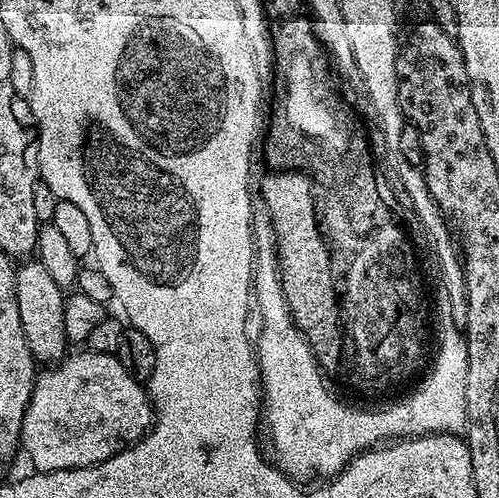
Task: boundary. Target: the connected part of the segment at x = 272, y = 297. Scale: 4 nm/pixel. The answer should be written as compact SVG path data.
M258 231L255 236L252 299L256 311L257 308L261 311L261 324L265 327L261 341L258 339L255 344L263 393L263 432L269 435L269 448L273 451L271 460L278 470L298 482L317 482L336 476L354 456L360 456L382 442L394 438L464 433L467 424L467 342L462 325L455 319L455 310L451 310L453 300L449 291L438 287L437 305L431 308L432 315L433 312L437 315L437 357L433 365L432 360L428 365L429 373L427 368L416 381L417 389L406 391L402 400L386 408L352 408L329 392L325 385L326 373L321 371L305 335L293 324L283 298L275 240L265 232Z

